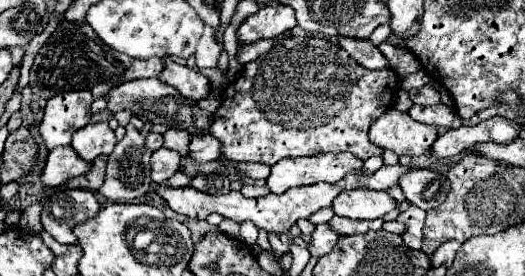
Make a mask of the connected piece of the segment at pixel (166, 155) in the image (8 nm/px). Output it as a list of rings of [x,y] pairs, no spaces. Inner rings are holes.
[[[159,148],[151,156],[151,180],[165,182],[169,180],[181,166],[181,156],[167,148]]]

